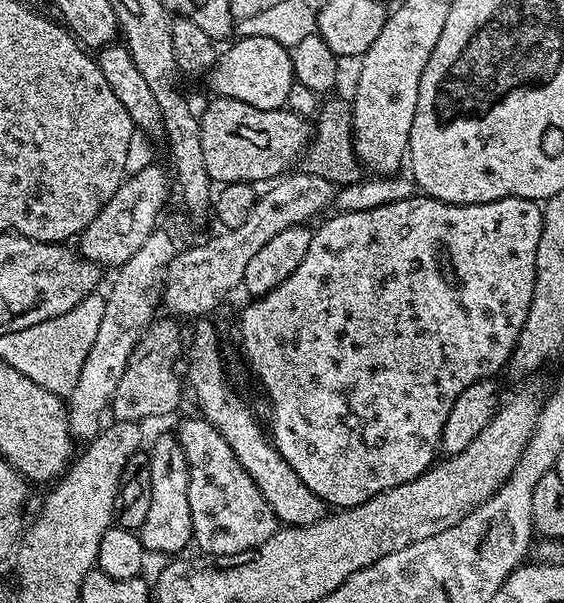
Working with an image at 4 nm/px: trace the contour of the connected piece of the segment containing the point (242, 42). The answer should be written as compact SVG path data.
M240 37L228 46L232 45L219 52L216 64L207 72L206 79L216 90L215 94L254 105L254 109L283 108L294 82L289 48L278 45L278 41L270 41L270 37Z

